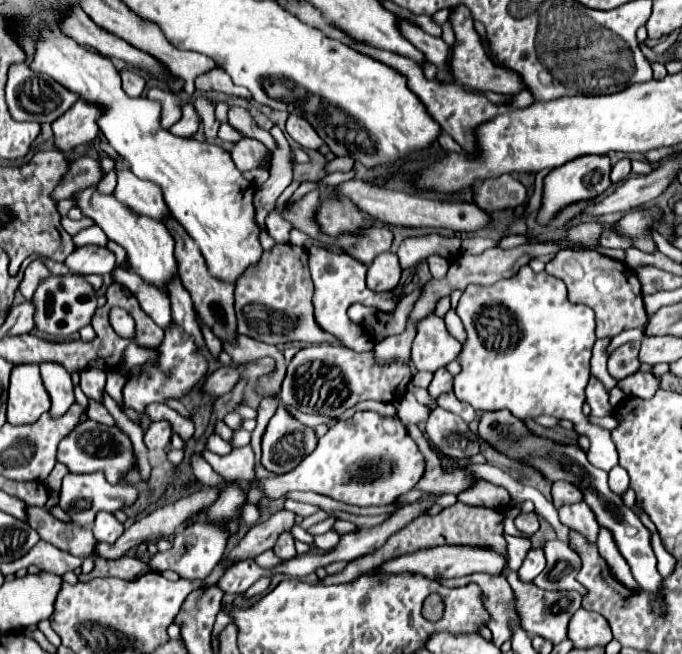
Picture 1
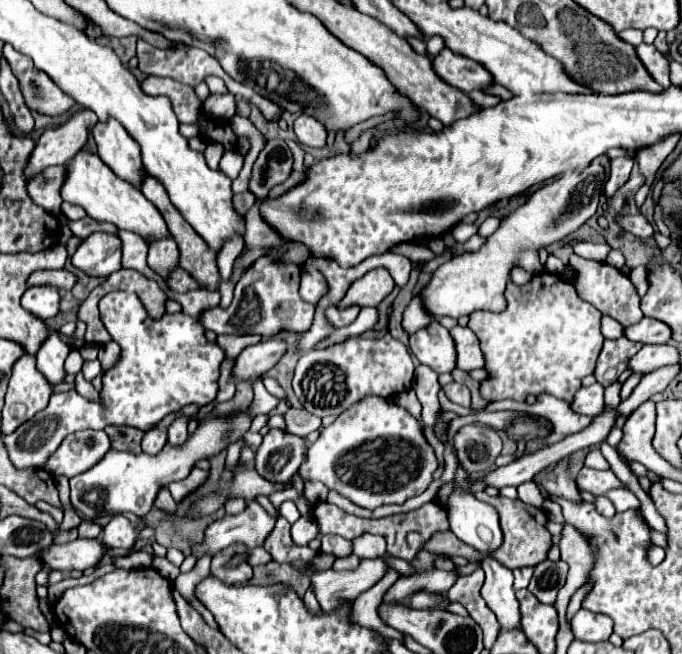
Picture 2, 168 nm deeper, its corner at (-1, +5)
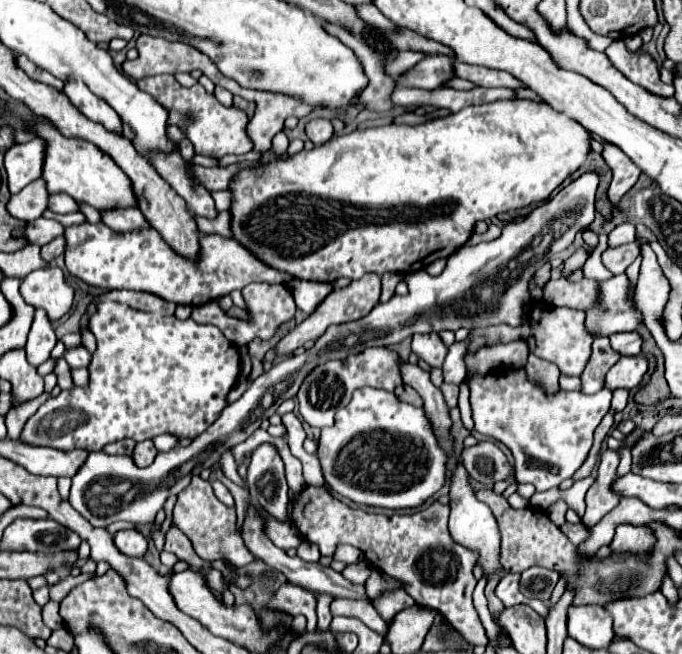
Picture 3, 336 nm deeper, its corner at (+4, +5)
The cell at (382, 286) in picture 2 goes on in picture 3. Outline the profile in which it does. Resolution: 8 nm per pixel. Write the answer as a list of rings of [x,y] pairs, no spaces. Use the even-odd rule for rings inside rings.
[[[362,276],[360,280],[352,280],[346,288],[340,290],[332,290],[324,302],[314,310],[314,314],[310,314],[302,324],[298,324],[292,332],[288,332],[284,338],[280,338],[280,342],[274,346],[276,358],[284,358],[290,356],[296,348],[300,348],[304,342],[312,340],[312,338],[320,338],[324,334],[324,330],[332,324],[344,324],[344,322],[352,322],[352,320],[360,320],[362,316],[366,316],[380,300],[380,276]]]

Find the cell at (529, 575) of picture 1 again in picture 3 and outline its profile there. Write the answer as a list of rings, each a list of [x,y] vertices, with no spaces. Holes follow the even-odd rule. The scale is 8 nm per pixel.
[[[506,574],[498,588],[496,588],[496,596],[506,604],[520,604],[520,602],[526,602],[526,598],[520,594],[518,590],[518,584],[520,584],[520,574]]]

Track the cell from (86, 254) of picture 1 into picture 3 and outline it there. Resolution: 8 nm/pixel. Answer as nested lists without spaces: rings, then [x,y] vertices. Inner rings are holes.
[[[78,224],[64,230],[66,236],[66,268],[72,276],[80,278],[90,286],[104,290],[112,288],[132,288],[142,292],[152,292],[174,304],[198,306],[214,298],[226,296],[232,290],[242,290],[250,282],[268,282],[268,284],[288,284],[292,276],[286,272],[274,272],[266,268],[258,256],[246,252],[242,244],[234,238],[224,236],[202,236],[200,234],[200,260],[192,264],[178,256],[156,230],[140,232],[114,232],[106,224]]]

